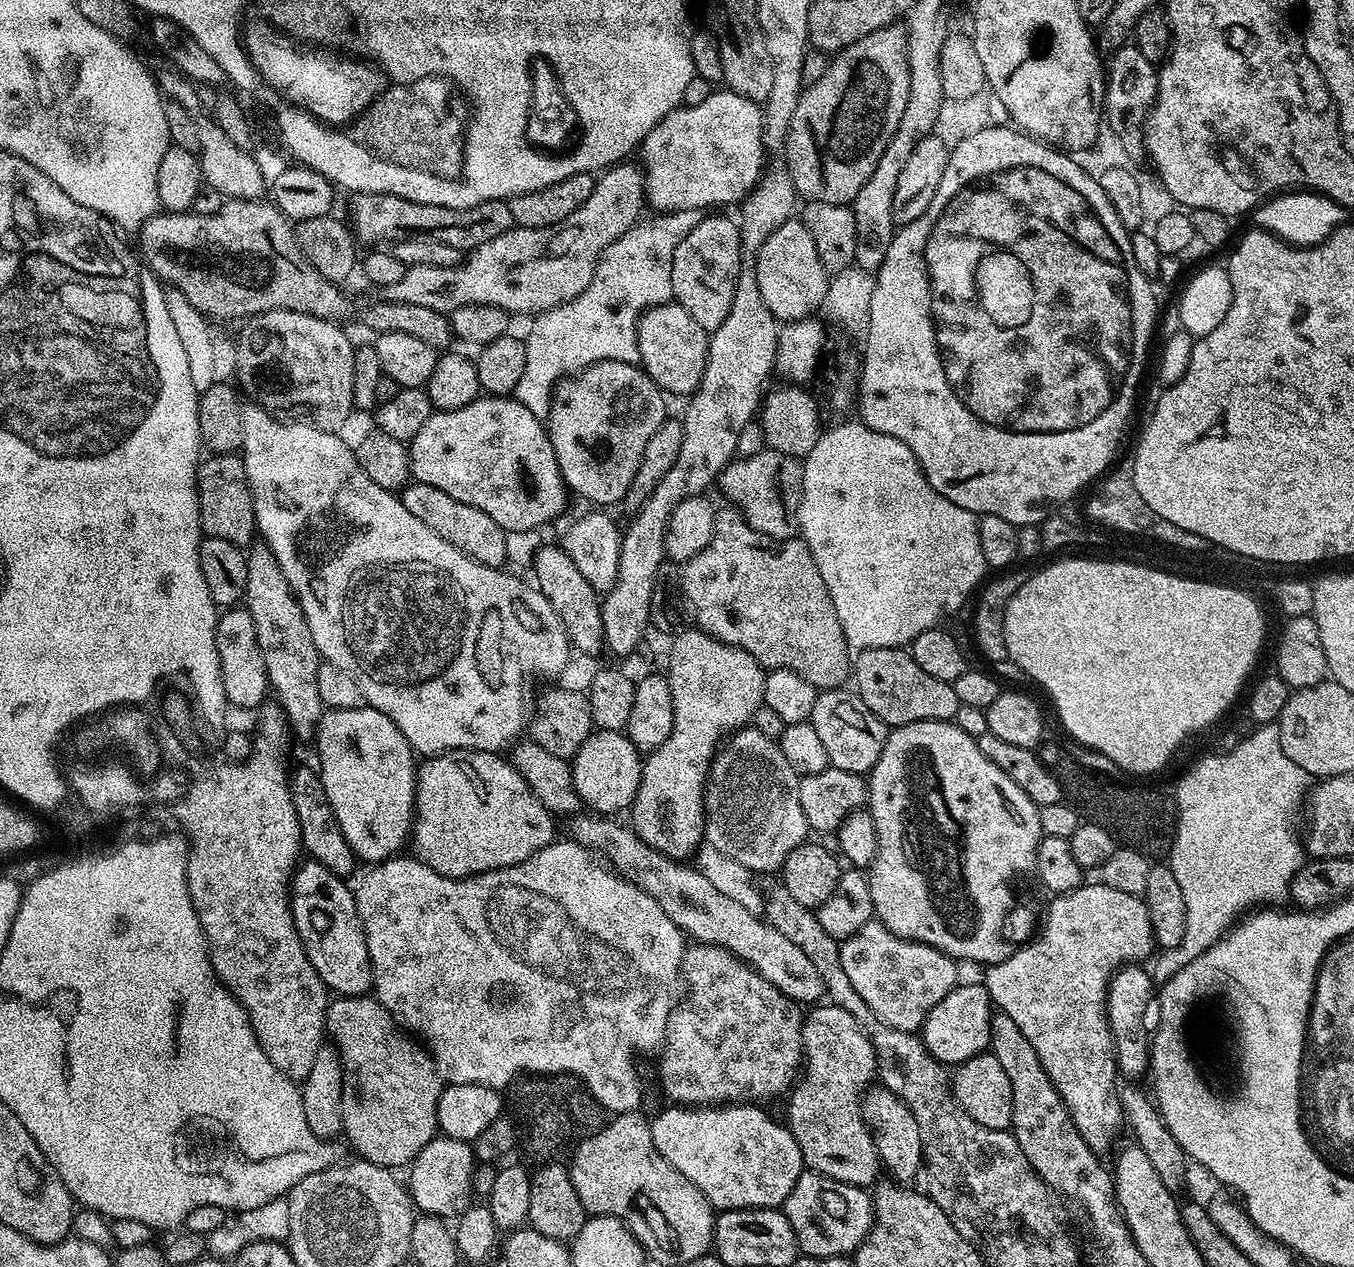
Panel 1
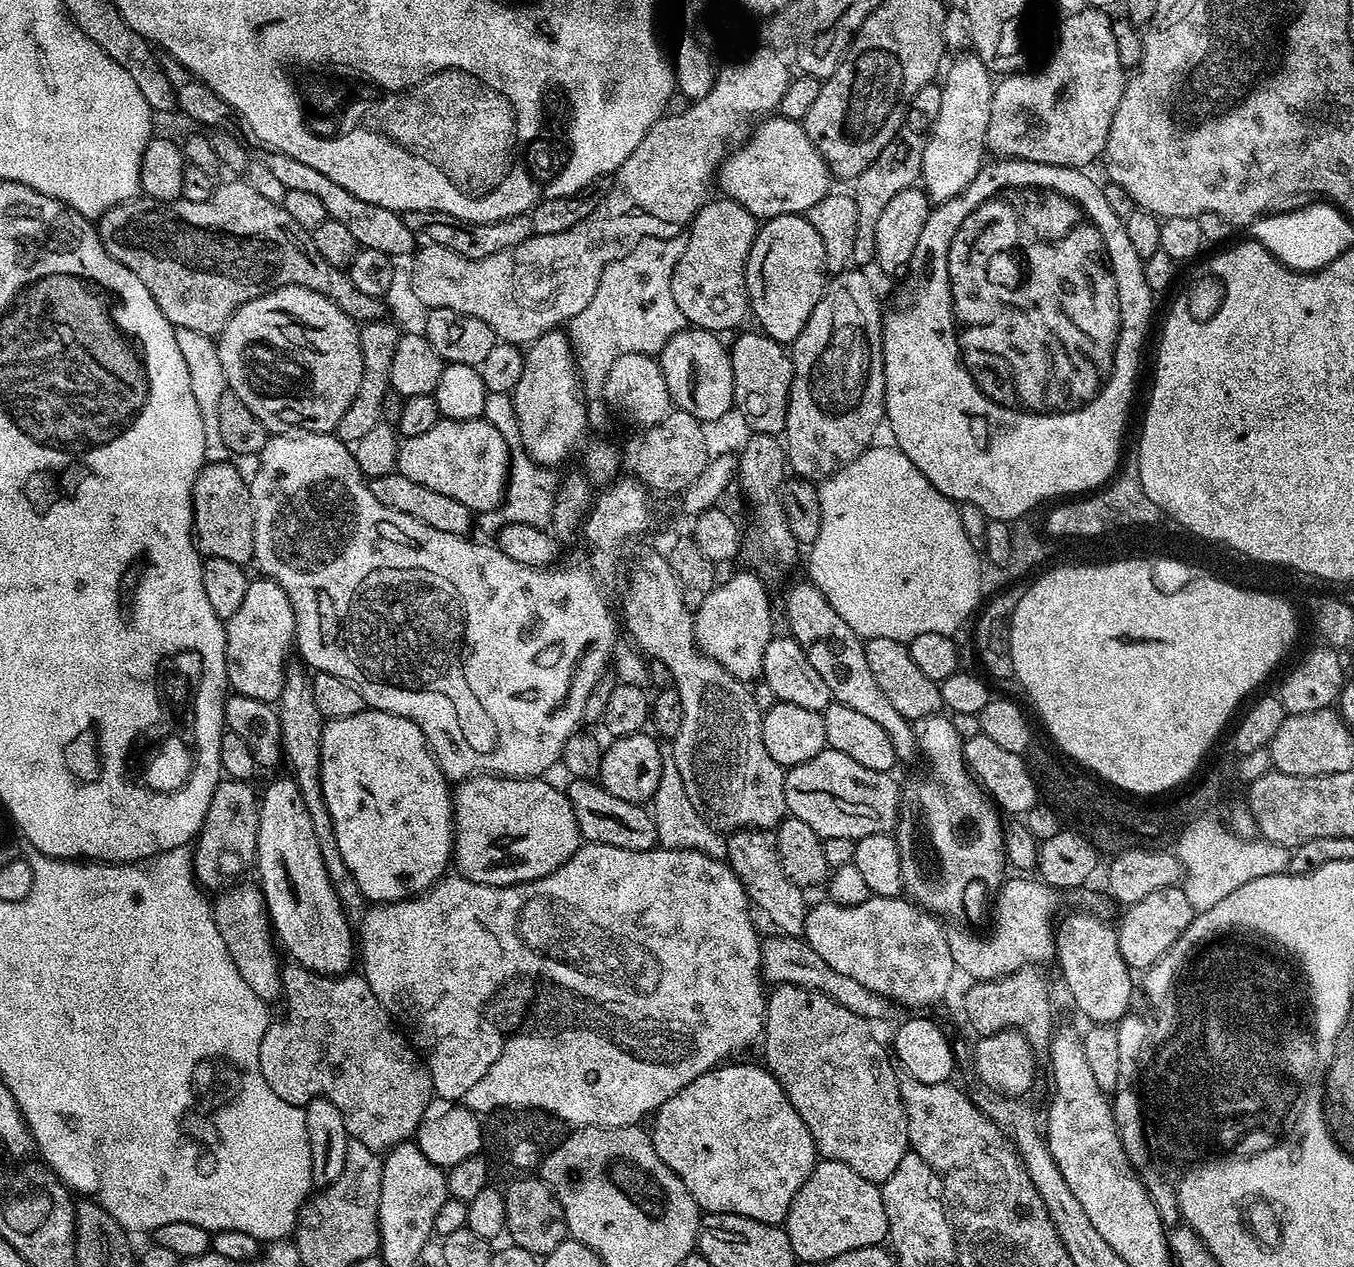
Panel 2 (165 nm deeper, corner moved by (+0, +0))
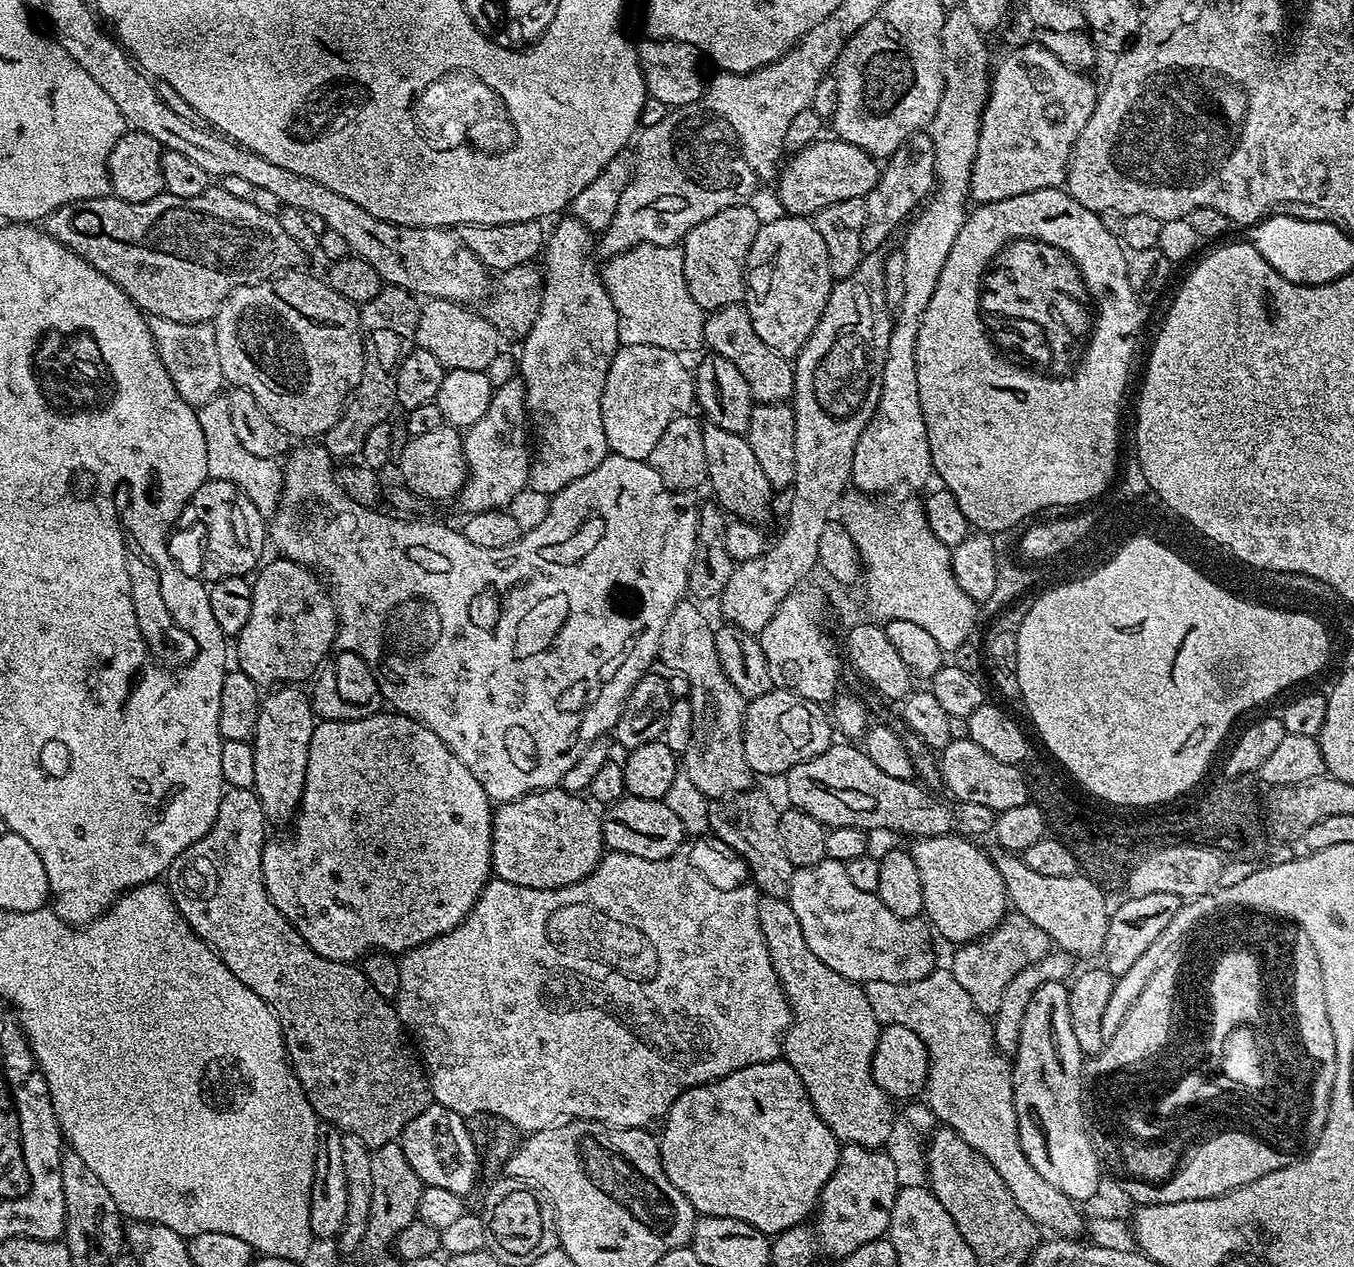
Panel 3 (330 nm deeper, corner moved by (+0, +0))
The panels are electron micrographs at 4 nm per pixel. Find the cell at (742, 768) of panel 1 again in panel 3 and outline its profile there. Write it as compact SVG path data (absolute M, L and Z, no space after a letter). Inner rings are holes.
M681 602L670 614L670 618L666 622L666 630L662 632L662 642L660 643L660 655L658 657L659 663L665 664L669 668L667 671L681 672L682 675L688 679L688 692L686 692L687 699L692 701L692 709L694 710L694 730L690 738L690 746L686 746L686 750L682 753L682 769L690 776L691 782L698 786L698 790L709 798L723 798L726 796L734 796L738 792L749 791L753 787L752 780L754 781L754 774L750 770L750 766L746 762L746 746L744 745L744 710L746 701L742 694L738 694L738 690L734 688L734 682L730 682L730 678L726 676L722 670L722 662L718 662L718 654L716 653L716 634L713 625L708 625L708 620L695 608L695 603L688 604L689 602Z

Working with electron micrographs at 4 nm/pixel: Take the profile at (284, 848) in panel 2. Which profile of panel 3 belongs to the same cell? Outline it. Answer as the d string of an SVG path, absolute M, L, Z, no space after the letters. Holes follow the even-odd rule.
M276 686L263 697L258 710L256 728L252 731L250 743L254 750L254 791L262 802L265 821L280 824L295 817L306 782L306 766L310 758L310 738L314 734L318 720L312 711L309 693L300 686Z

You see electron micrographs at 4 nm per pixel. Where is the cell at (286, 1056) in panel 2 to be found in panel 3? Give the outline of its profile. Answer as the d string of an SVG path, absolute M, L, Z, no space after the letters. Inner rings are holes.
M225 787L222 798L218 802L218 818L214 818L214 826L210 826L210 830L206 830L206 834L202 834L202 838L198 838L190 846L186 846L186 850L182 850L182 854L178 854L178 858L174 858L174 862L167 870L166 887L172 896L172 905L179 910L180 917L192 927L198 939L205 940L219 955L220 960L230 970L230 974L234 974L234 978L238 978L238 982L242 982L242 986L250 986L250 990L254 990L254 994L258 994L258 998L262 998L262 1002L271 1006L284 1035L284 1049L288 1052L288 1063L292 1066L292 1073L298 1078L298 1082L317 1117L323 1123L333 1124L340 1129L341 1133L349 1132L362 1138L362 1142L369 1150L375 1150L399 1141L400 1137L404 1135L404 1128L407 1124L414 1122L414 1118L418 1118L418 1114L422 1114L422 1110L426 1110L429 1104L433 1103L432 1090L425 1069L405 1033L393 1001L389 997L378 994L378 990L374 990L374 986L370 986L363 967L343 960L322 958L314 950L310 950L310 946L300 937L295 926L280 913L278 906L274 906L264 885L262 866L260 865L260 855L266 843L264 827L266 827L266 821L262 802L256 797L255 791L251 788Z

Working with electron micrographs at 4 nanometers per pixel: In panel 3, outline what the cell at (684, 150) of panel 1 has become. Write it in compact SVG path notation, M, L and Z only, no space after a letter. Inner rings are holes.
M831 139L817 140L815 144L795 153L789 159L792 161L788 165L783 165L778 181L780 180L780 204L784 207L781 209L785 213L807 217L809 214L821 212L826 206L834 206L834 202L865 197L870 190L874 190L882 169L877 157L866 154L866 150L845 140Z

